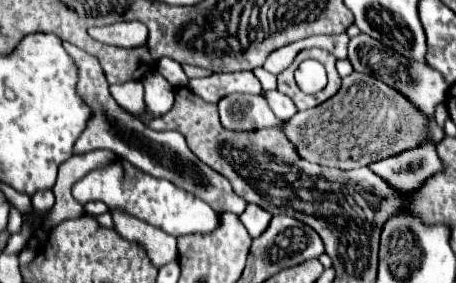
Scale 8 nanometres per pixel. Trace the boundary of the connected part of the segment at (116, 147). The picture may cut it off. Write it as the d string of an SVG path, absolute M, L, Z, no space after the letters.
M64 42L66 52L74 58L74 62L78 64L80 70L80 78L78 78L78 94L90 104L90 108L94 110L92 120L88 122L86 130L82 132L82 136L76 142L76 150L74 154L82 154L82 152L90 152L90 150L98 150L98 148L106 148L118 154L118 158L128 160L134 168L156 176L156 178L164 178L170 180L172 184L176 184L178 188L196 194L198 198L202 198L206 204L210 204L214 210L222 212L234 212L234 214L242 214L246 208L246 200L242 200L230 186L230 182L218 174L216 170L212 170L210 166L206 166L204 162L200 162L190 148L186 146L184 136L180 136L178 132L156 132L150 130L142 120L130 116L128 112L124 112L116 100L110 96L108 92L108 82L104 78L104 72L100 68L100 62L80 50L78 46Z

